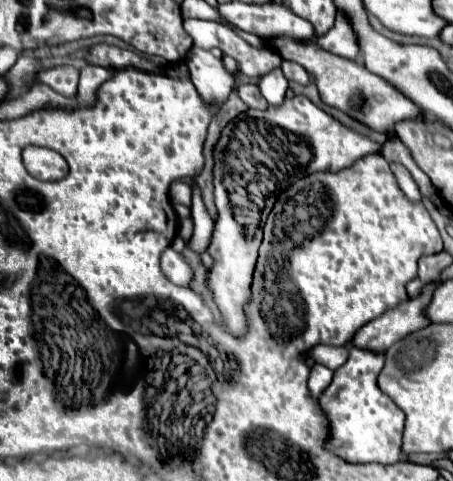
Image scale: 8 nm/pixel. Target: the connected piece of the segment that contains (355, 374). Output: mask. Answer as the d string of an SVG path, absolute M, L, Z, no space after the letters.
M350 345L348 361L334 371L332 383L320 395L320 405L330 419L332 437L328 449L348 463L390 465L402 459L402 429L406 415L378 389L378 373L384 365L384 353L364 351Z

